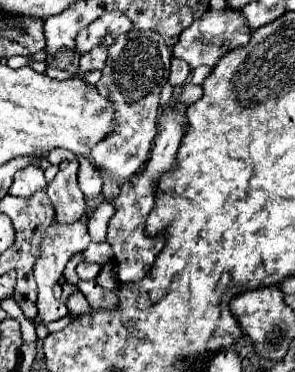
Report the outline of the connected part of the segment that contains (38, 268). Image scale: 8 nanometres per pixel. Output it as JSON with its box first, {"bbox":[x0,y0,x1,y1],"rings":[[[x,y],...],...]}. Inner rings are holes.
{"bbox":[34,214,90,322],"rings":[[[84,214],[78,222],[74,224],[54,224],[46,230],[46,238],[42,242],[42,254],[40,254],[40,260],[36,262],[34,266],[34,278],[38,282],[38,316],[42,322],[54,322],[54,320],[60,320],[68,314],[68,308],[64,302],[56,300],[54,296],[54,286],[56,282],[62,278],[62,272],[64,272],[64,266],[68,264],[68,260],[86,250],[88,244],[90,244],[90,236],[88,236],[88,228],[86,228],[86,220],[88,220],[88,214]]]}

